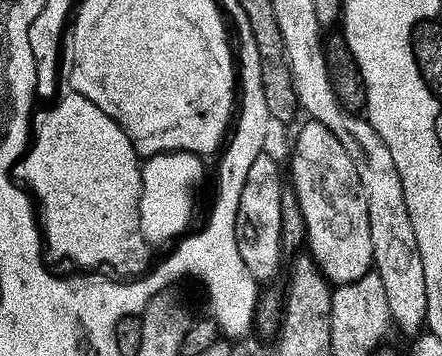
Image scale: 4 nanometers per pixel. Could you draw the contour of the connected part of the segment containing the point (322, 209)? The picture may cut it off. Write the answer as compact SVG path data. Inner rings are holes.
M309 121L308 126L304 126L300 130L300 135L296 138L296 151L292 154L292 178L290 184L297 192L298 204L301 206L302 216L305 218L305 226L308 229L306 246L310 248L310 257L316 261L316 266L324 274L333 287L339 288L349 286L358 280L362 280L367 274L373 273L374 263L374 244L370 240L370 212L366 204L366 196L362 192L362 184L358 180L358 172L354 168L354 160L350 160L350 156L346 152L346 148L342 148L342 144L338 144L338 136L334 136L334 132L330 132L330 128L326 128L322 124Z

